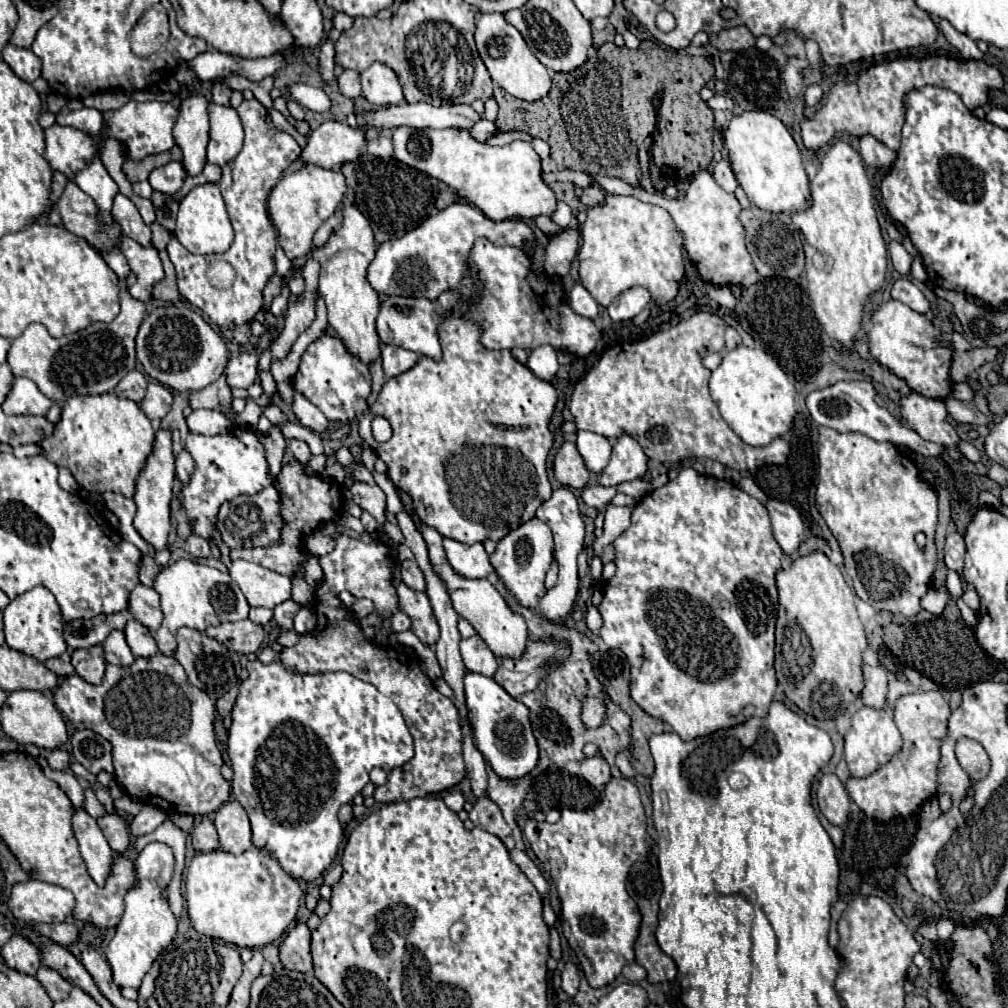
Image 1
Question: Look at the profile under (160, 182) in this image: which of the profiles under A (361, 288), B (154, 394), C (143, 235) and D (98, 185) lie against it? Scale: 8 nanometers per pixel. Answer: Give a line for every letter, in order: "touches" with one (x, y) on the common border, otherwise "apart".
A: apart
B: apart
C: apart
D: apart

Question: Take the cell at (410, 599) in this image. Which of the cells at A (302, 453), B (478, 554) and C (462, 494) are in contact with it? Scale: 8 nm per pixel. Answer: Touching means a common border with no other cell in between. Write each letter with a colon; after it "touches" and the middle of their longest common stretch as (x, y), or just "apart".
A: apart
B: apart
C: apart

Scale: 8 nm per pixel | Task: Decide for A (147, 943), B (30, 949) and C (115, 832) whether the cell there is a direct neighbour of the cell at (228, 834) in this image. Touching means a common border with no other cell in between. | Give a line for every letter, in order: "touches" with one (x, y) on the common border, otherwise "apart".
A: apart
B: apart
C: apart

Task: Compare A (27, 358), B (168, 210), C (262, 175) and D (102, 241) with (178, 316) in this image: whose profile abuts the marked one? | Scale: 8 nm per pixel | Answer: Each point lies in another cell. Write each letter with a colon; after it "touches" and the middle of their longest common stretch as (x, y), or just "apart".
A: touches (136, 336)
B: apart
C: touches (201, 313)
D: apart

